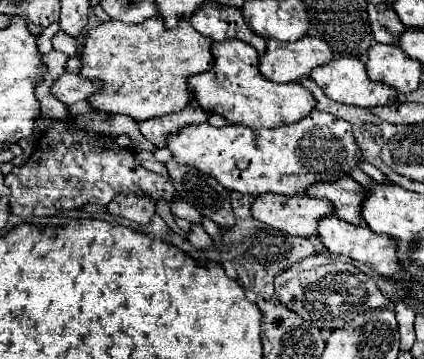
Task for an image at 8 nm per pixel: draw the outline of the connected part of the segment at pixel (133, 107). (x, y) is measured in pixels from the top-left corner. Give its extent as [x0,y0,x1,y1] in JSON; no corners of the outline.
[81,17,213,121]

